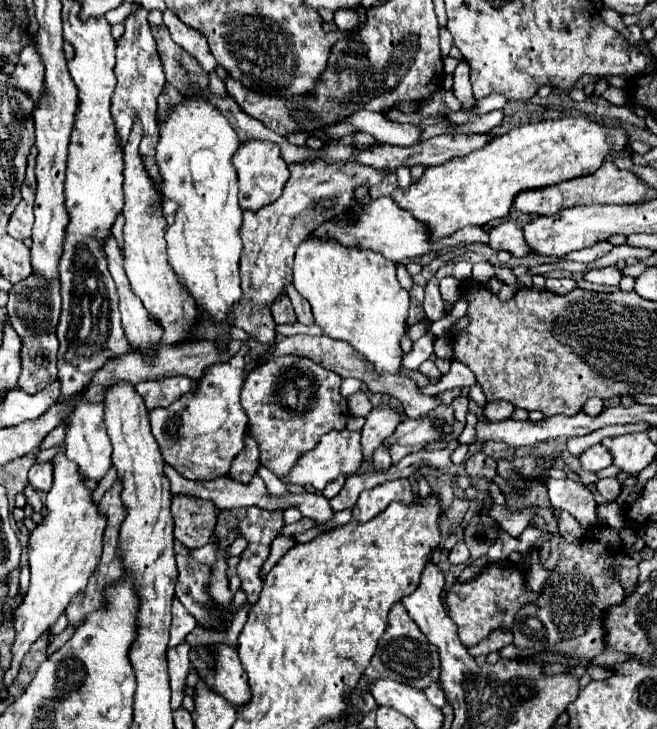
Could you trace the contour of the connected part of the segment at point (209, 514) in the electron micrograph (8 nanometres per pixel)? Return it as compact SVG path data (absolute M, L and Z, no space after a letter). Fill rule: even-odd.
M174 496L170 510L174 518L174 538L188 550L202 548L210 542L218 518L210 500Z

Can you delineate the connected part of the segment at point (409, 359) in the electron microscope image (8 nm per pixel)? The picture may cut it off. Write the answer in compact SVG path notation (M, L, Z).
M426 332L420 340L414 342L412 350L408 354L404 354L402 358L402 366L408 368L408 370L416 370L424 360L428 360L434 352L434 340L436 336L432 332Z

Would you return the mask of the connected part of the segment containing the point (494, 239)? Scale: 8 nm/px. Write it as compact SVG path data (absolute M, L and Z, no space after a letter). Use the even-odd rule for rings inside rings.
M504 222L490 230L490 248L494 250L506 250L514 258L524 258L532 254L534 250L524 240L524 234L520 228L516 228L512 222Z

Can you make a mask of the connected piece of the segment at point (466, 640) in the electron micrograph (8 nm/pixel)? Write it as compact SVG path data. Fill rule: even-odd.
M502 560L496 564L488 564L474 580L460 584L456 582L448 592L446 592L446 606L450 618L458 626L458 636L460 642L470 648L476 646L482 638L486 638L492 630L498 626L512 626L512 620L516 616L516 610L524 606L526 602L532 602L538 594L526 590L526 580L524 580L524 570L518 568L510 560Z

